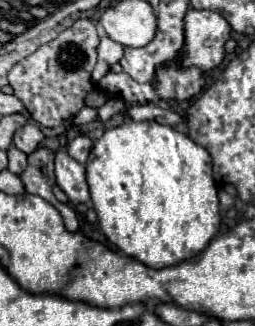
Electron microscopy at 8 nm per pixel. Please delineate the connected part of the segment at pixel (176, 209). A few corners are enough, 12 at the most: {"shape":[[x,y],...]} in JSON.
{"shape":[[171,126],[95,140],[99,226],[151,268],[219,230],[211,156]]}

